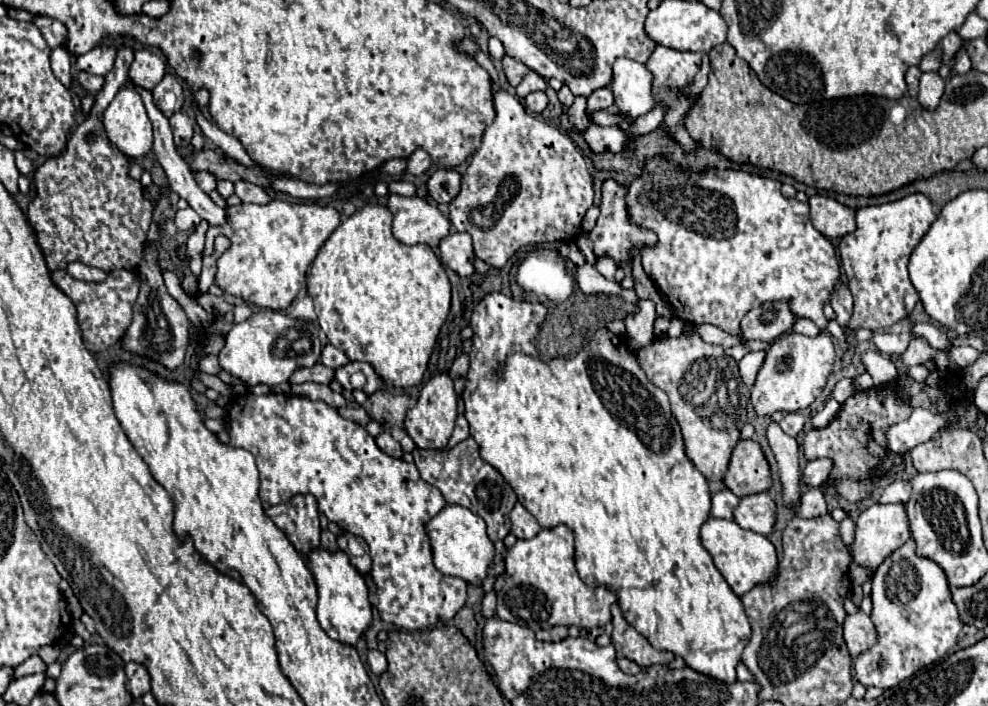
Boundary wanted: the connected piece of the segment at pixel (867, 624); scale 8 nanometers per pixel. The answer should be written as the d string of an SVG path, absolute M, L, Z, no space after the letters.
M855 587L853 589L853 603L859 609L857 609L857 613L847 615L847 619L843 623L843 639L847 643L851 657L857 657L859 653L867 651L877 641L877 633L875 633L875 627L873 627L869 615L865 615L861 611L861 597L863 597L861 589Z

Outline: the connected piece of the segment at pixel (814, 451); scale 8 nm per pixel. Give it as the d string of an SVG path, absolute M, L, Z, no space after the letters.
M881 385L873 387L865 393L855 393L849 397L835 421L831 421L829 427L825 429L813 429L805 435L805 457L807 459L819 459L819 457L829 457L833 459L835 467L833 473L839 483L837 489L839 493L857 503L861 501L867 493L871 493L871 487L875 485L875 479L871 479L871 471L881 463L881 459L887 453L887 441L885 441L885 427L897 421L903 421L911 415L911 407L907 401L901 401L893 385Z

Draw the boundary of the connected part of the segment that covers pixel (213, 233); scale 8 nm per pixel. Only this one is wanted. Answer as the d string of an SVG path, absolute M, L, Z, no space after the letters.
M271 201L269 205L241 203L227 207L227 213L227 225L209 227L203 251L203 255L213 255L217 235L225 235L231 241L217 259L215 283L231 295L275 311L289 307L295 299L319 247L341 221L339 213L329 206L293 205L287 201Z

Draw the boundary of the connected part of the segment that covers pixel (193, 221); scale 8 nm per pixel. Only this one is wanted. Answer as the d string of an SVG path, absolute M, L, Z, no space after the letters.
M191 207L177 211L177 215L175 215L175 225L179 231L191 231L200 222L200 216Z

